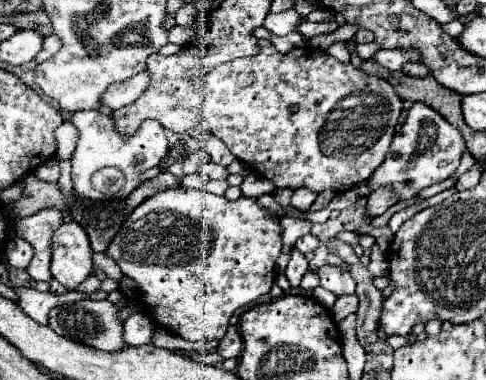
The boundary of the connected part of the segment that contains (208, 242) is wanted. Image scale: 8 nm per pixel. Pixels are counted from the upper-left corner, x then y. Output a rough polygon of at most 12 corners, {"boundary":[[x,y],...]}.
{"boundary":[[254,197],[146,199],[106,255],[158,325],[226,335],[266,295],[280,221]]}

